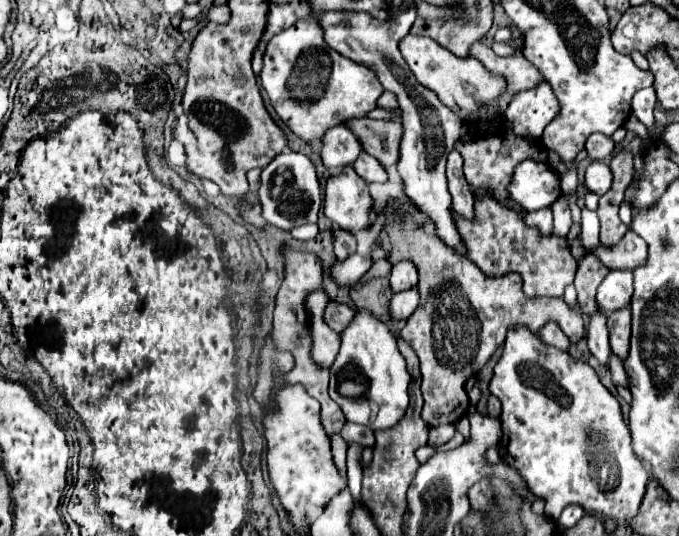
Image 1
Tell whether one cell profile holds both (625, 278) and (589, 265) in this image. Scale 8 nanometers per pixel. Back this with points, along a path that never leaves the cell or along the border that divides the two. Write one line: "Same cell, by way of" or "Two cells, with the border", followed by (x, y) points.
Two cells, with the border (599, 311), (596, 294), (602, 280), (611, 271)

